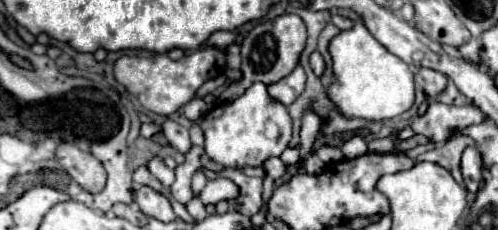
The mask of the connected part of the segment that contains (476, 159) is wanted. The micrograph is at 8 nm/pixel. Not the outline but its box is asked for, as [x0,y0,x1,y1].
[462,147,482,193]

